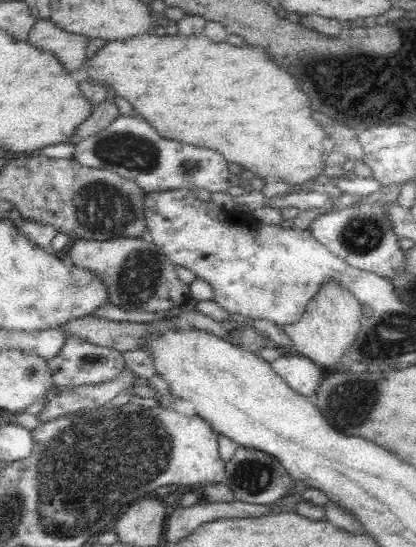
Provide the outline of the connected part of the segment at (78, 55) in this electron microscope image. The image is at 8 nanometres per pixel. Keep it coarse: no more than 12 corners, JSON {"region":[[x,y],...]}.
{"region":[[38,19],[26,41],[74,74],[89,39]]}

